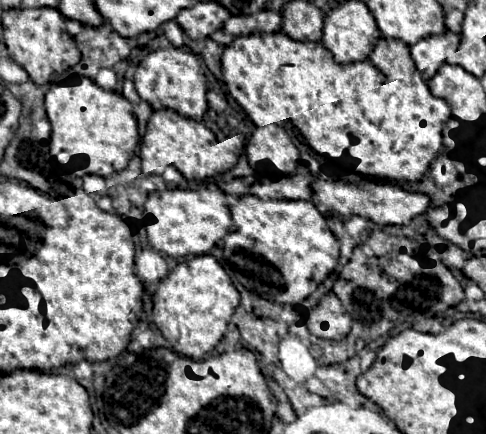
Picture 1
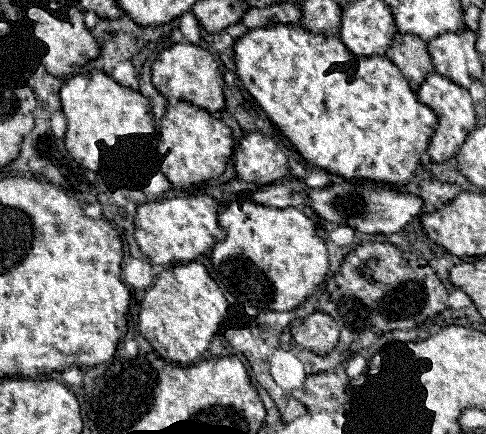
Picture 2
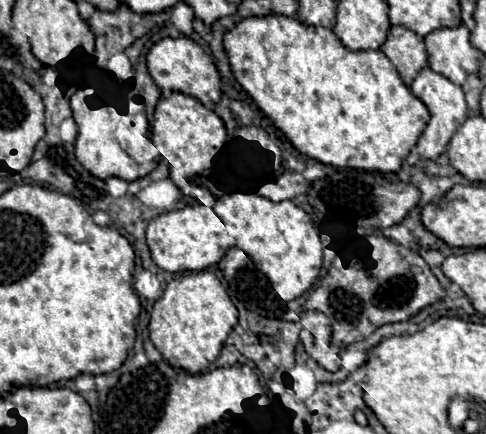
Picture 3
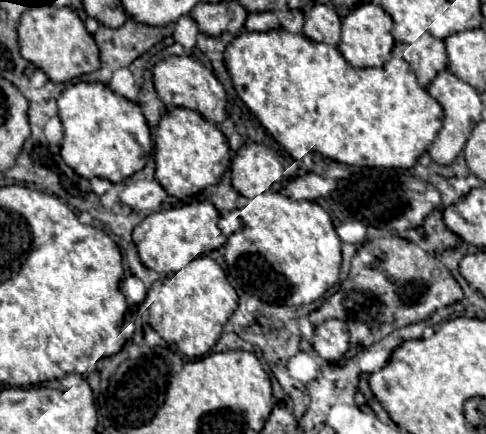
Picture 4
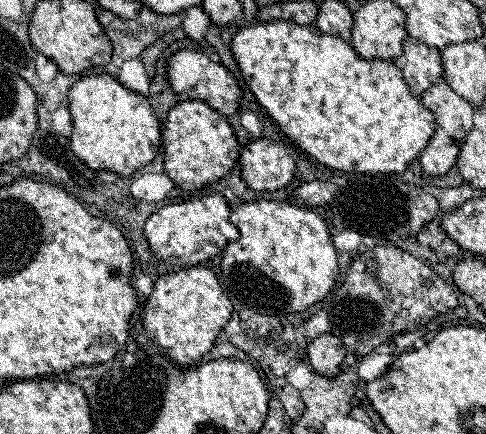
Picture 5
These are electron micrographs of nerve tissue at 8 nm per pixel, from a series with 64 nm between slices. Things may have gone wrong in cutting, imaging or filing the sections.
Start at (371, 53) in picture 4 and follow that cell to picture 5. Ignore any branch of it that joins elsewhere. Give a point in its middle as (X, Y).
(378, 31)

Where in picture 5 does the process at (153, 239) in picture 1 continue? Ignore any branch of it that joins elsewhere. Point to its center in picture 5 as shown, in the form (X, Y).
(185, 233)

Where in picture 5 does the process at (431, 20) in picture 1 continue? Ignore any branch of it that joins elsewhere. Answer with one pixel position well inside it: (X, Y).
(438, 17)

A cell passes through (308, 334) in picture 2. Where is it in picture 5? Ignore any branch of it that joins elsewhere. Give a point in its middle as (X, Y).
(327, 352)

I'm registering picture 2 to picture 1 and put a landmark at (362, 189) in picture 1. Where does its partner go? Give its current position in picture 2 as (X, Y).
(348, 195)

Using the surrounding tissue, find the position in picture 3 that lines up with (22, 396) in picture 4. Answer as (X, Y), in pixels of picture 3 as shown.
(38, 396)

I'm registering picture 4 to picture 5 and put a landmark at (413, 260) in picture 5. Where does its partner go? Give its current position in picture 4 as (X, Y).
(420, 252)

